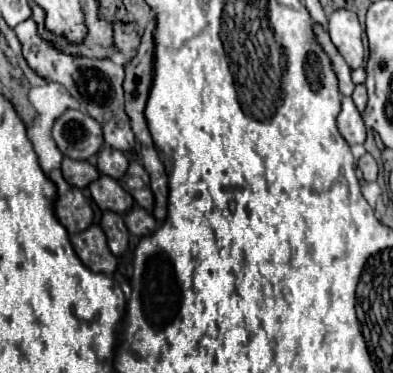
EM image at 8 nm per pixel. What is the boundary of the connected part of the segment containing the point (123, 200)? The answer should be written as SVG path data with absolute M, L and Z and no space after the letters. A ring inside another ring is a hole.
M99 176L93 180L89 184L89 192L101 210L125 214L135 204L135 200L121 188L121 184L109 176Z

